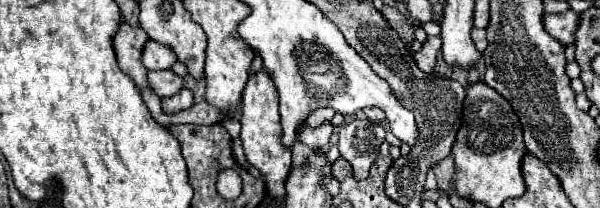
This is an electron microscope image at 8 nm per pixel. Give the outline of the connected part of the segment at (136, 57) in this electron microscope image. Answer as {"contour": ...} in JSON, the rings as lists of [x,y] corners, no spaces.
{"contour":[[[124,19],[118,25],[118,31],[112,37],[114,43],[114,51],[116,51],[116,59],[118,59],[118,67],[140,87],[148,87],[146,85],[146,67],[140,61],[142,55],[142,45],[148,41],[146,31],[140,27],[132,27],[128,25]]]}

